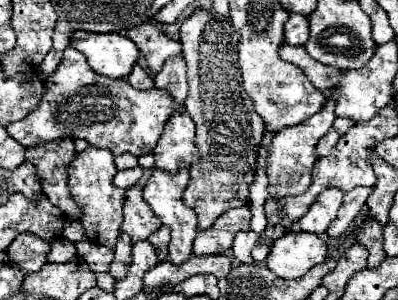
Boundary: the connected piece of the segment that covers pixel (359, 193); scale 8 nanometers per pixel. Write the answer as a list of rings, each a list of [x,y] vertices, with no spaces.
[[[355,187],[353,191],[345,193],[345,199],[343,199],[343,205],[337,213],[337,219],[335,223],[331,223],[331,227],[327,229],[327,235],[329,237],[339,237],[343,235],[349,225],[355,221],[355,217],[361,213],[367,197],[375,191],[375,187]]]

